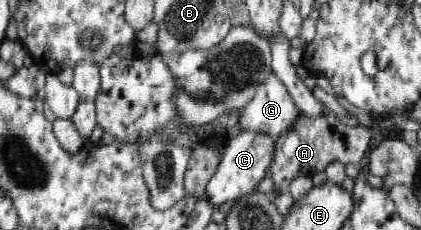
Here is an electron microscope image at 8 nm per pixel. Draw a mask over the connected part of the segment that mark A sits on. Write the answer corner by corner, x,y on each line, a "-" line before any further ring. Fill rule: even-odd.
325,105
315,117
299,113
287,133
279,135
275,140
276,156
270,166
276,194
289,191
291,181
299,176
311,178
315,173
325,171
327,165
333,161
340,161
343,165
347,162
359,163
365,159
371,137
373,128
345,124
333,111
325,108

